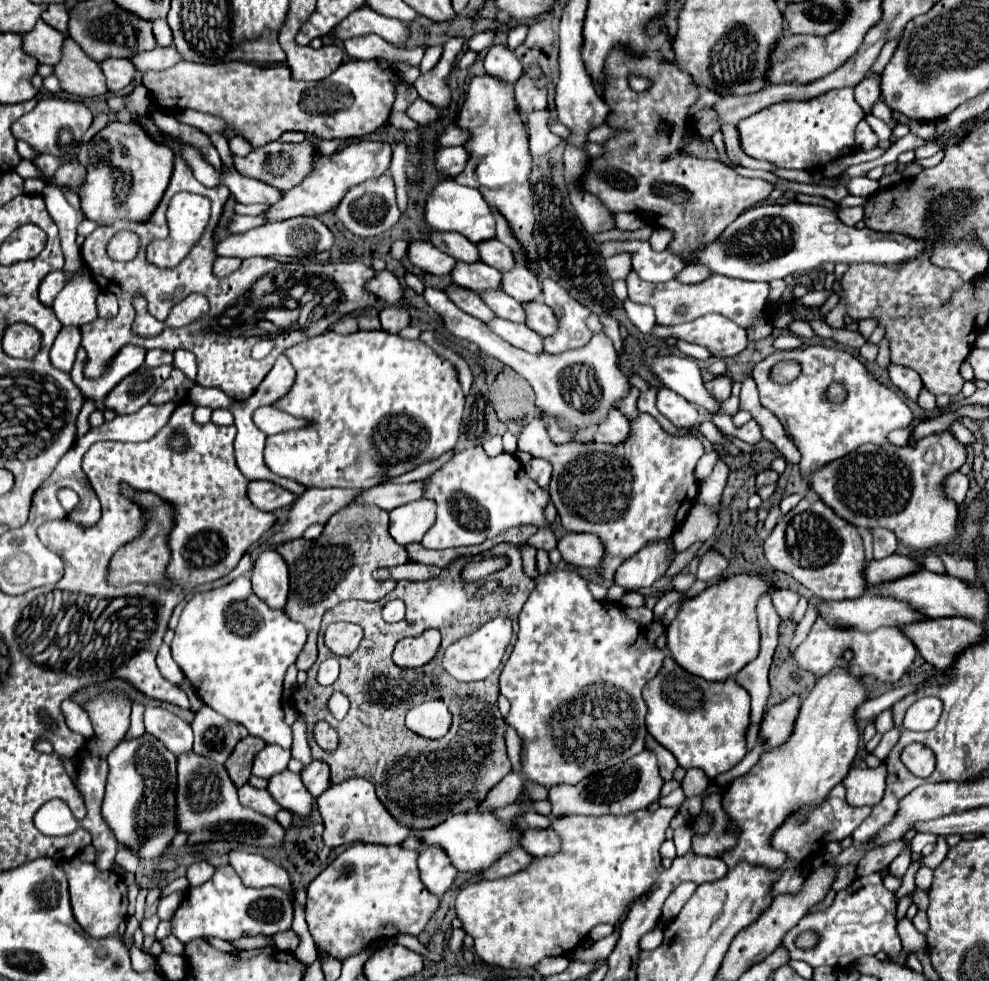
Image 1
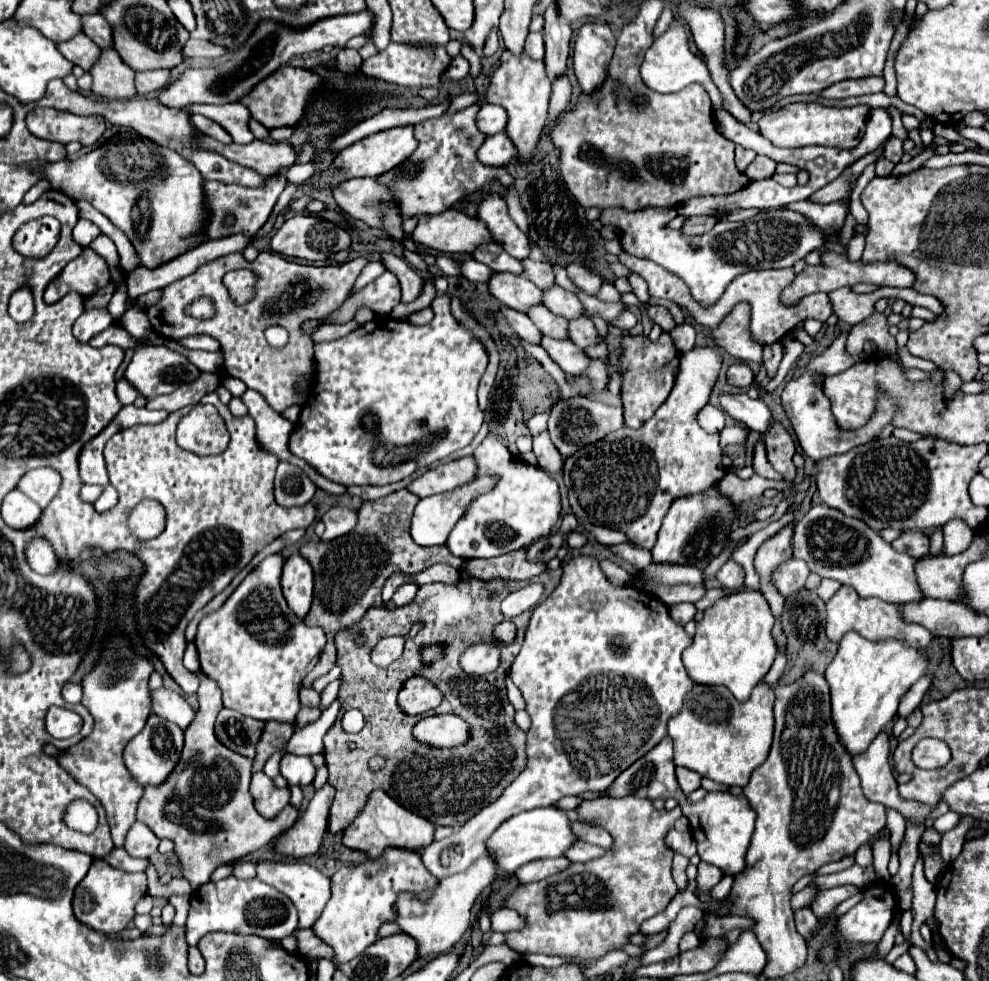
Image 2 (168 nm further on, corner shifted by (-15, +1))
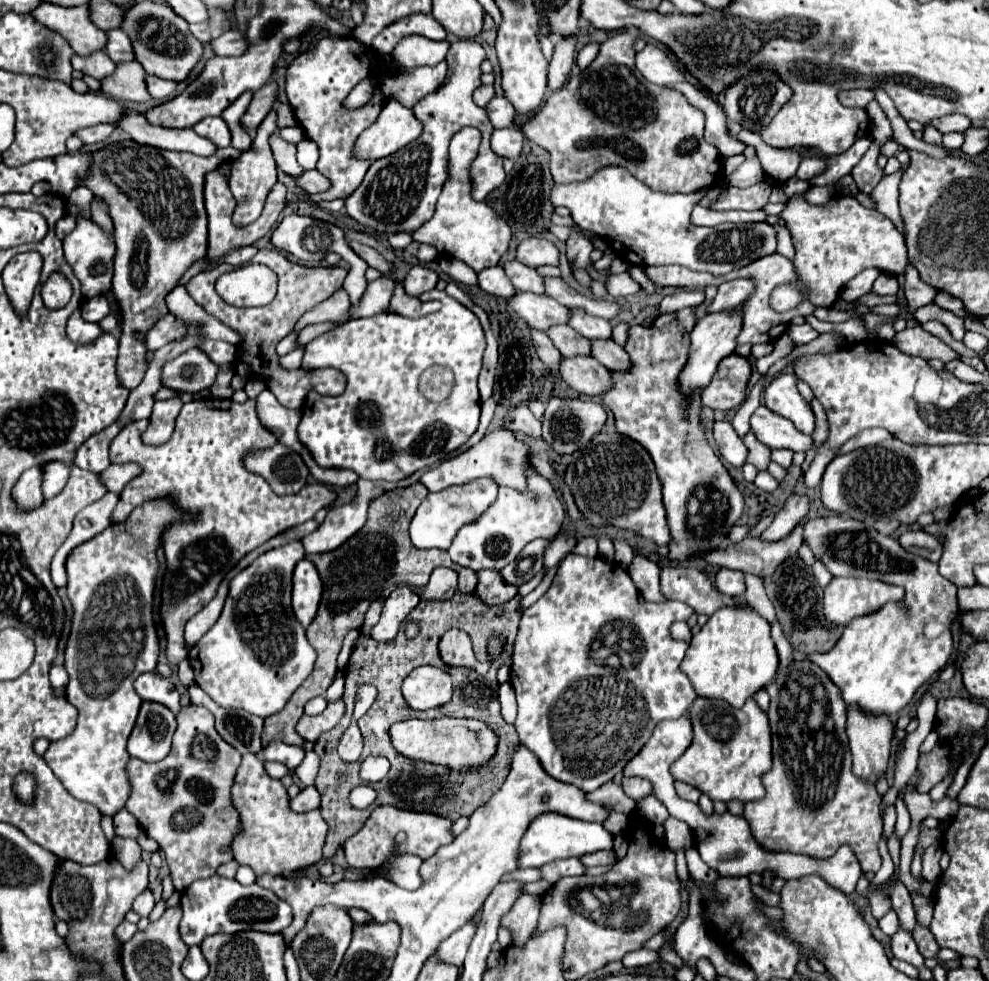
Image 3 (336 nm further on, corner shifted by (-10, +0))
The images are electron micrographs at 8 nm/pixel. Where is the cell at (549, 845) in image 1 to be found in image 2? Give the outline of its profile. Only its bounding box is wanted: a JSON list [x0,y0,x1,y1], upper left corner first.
[565,841,605,863]

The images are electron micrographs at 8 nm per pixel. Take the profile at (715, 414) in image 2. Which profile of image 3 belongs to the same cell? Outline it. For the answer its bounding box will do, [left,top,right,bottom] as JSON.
[712,420,748,466]

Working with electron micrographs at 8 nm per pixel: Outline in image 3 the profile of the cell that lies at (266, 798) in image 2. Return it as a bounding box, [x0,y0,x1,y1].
[232,754,328,876]

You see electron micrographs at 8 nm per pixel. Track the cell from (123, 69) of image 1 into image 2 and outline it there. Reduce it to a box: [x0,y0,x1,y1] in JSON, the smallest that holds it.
[135,69,169,95]

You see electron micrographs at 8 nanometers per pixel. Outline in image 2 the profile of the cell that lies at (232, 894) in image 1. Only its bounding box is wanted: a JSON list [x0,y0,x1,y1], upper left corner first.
[187,877,297,945]

